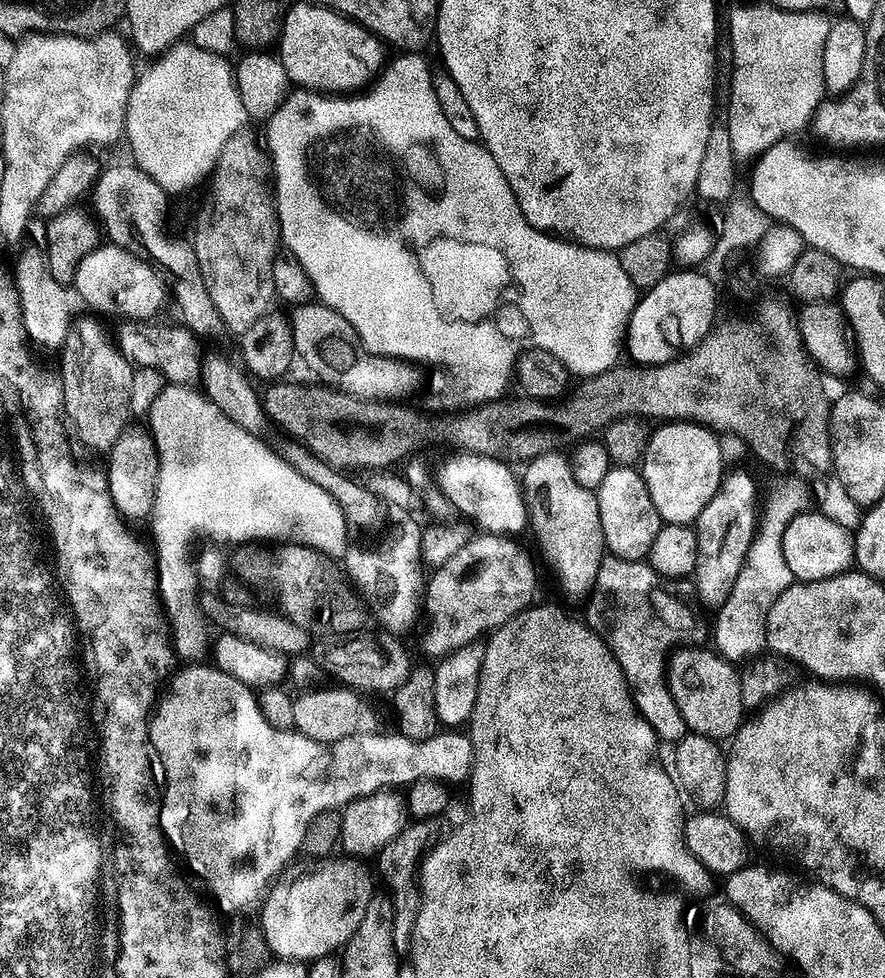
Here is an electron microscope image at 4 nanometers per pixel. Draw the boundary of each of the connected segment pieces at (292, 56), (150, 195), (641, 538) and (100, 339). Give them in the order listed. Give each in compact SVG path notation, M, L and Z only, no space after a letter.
M316 2L289 7L278 41L278 55L289 81L297 89L321 94L356 94L367 89L385 67L384 51L386 45L379 36Z
M127 163L122 166L112 166L112 176L101 171L100 177L103 178L104 184L96 181L96 185L100 188L100 196L93 192L90 196L90 200L100 200L99 212L104 212L104 217L99 219L99 223L102 224L108 220L107 226L103 227L107 239L120 248L135 252L137 256L148 261L157 272L167 277L170 281L170 296L171 299L172 296L176 299L176 308L180 311L181 318L179 317L179 319L182 321L183 327L189 328L200 338L216 336L219 332L223 333L225 331L224 323L220 320L218 310L214 310L214 306L210 302L210 294L206 294L206 282L202 282L202 270L198 270L198 254L194 254L191 243L187 239L179 240L178 237L168 233L168 220L164 215L168 212L169 193L165 192L162 186L158 186L158 182L154 182L154 178L150 178L150 174L146 174L141 168L136 167L135 163Z
M612 466L599 488L595 490L595 494L598 498L598 514L602 518L605 549L611 555L623 560L644 560L650 546L654 546L654 538L658 538L658 530L662 521L658 510L654 510L654 502L650 502L650 490L646 486L643 475L632 466Z
M87 315L81 320L80 317L73 319L59 353L58 371L64 384L63 415L72 428L76 427L75 439L77 436L86 447L97 448L100 454L104 454L129 423L130 382L134 365L120 352L113 333L111 336L104 329L105 321L95 315Z

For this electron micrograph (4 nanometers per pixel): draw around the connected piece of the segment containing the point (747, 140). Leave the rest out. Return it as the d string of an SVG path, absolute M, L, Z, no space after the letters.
M771 3L736 8L728 18L733 46L730 86L730 146L737 161L755 161L780 140L809 127L817 106L825 99L822 50L832 20L823 11L788 12Z

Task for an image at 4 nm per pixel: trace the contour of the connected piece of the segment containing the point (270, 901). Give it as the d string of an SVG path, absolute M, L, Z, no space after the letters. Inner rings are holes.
M332 854L300 863L289 864L267 889L259 905L258 926L273 957L311 962L343 949L354 930L362 926L374 888L363 859Z

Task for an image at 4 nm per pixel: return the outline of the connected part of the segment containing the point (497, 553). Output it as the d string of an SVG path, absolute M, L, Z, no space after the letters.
M508 534L473 535L453 557L427 577L427 591L423 603L426 607L426 620L428 616L428 633L424 636L426 655L443 658L456 648L479 641L485 634L495 632L537 599L536 564L532 561L531 554L518 541L511 540L512 538Z

